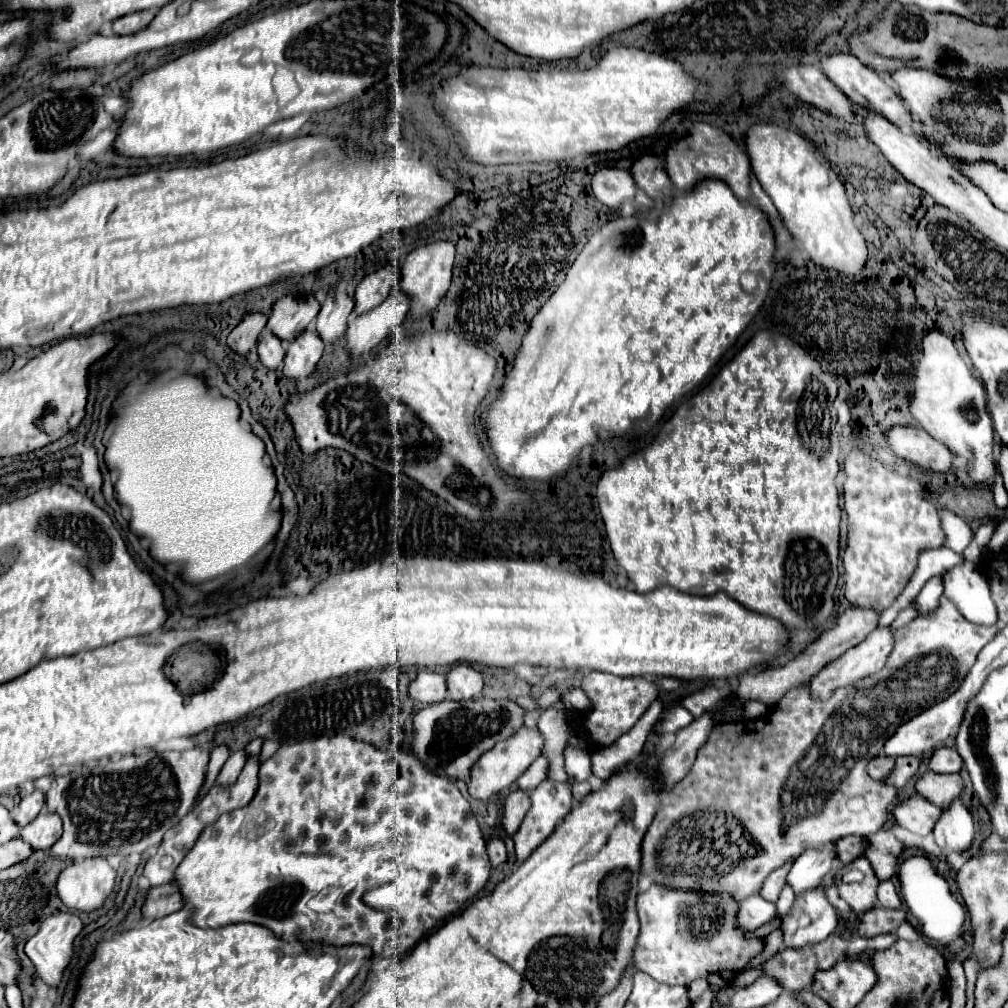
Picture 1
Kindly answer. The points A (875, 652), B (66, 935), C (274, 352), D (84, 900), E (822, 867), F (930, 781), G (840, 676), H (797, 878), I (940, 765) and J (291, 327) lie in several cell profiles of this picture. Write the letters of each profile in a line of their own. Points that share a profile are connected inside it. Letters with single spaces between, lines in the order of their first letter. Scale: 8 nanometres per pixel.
A G
B
C
D
E H
F
I
J

